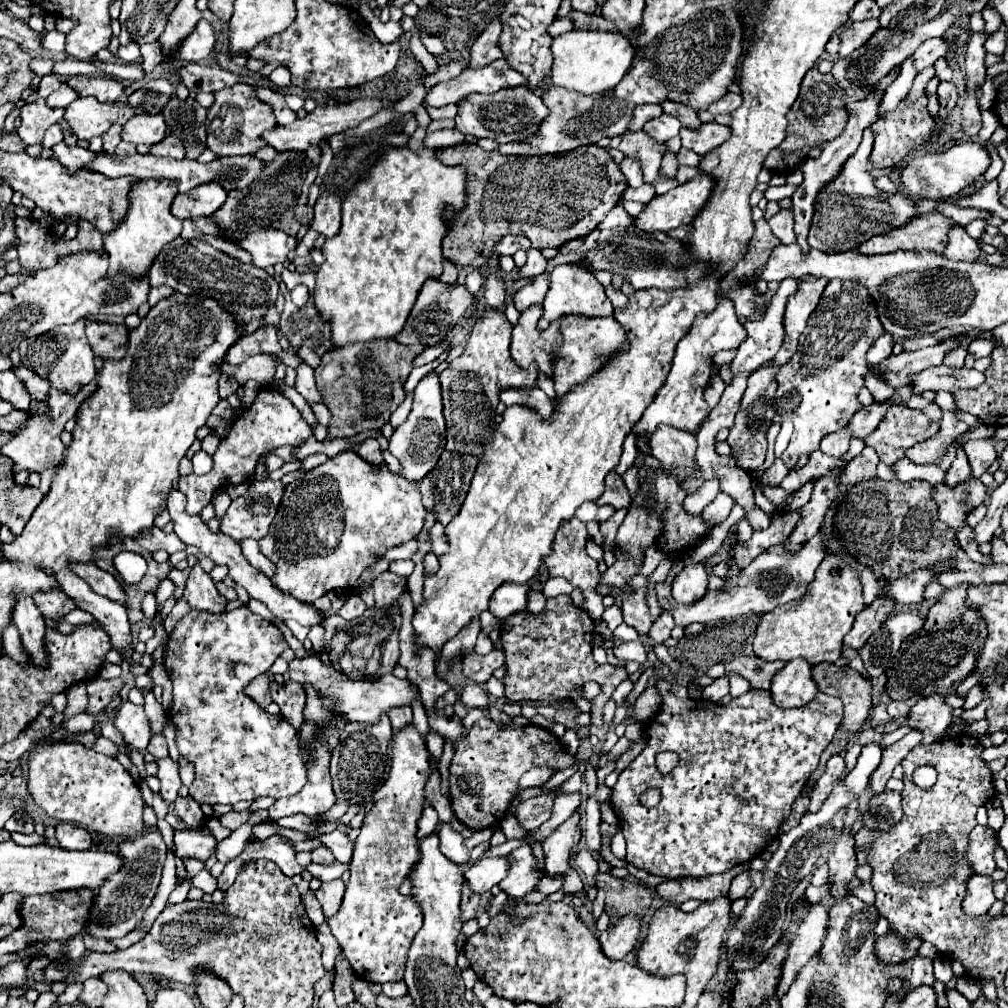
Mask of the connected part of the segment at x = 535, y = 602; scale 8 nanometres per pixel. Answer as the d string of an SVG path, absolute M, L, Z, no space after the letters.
M532 590L530 596L532 596L532 598L530 598L530 602L528 602L528 612L534 614L534 616L544 614L544 610L546 610L546 596L544 596L542 592L536 592L536 590Z

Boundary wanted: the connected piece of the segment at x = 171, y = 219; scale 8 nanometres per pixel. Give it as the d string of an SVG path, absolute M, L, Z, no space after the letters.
M140 180L130 192L130 210L118 228L104 236L104 250L110 258L110 276L126 274L132 278L144 278L154 264L160 250L180 236L182 220L170 214L174 196L178 194L174 182L170 180Z

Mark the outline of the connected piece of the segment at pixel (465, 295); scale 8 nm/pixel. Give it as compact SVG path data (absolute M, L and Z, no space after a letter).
M430 278L422 288L420 288L420 294L418 294L418 300L406 320L406 326L404 330L396 336L396 340L400 344L422 344L422 346L434 346L434 344L440 344L442 338L454 330L460 320L464 318L470 318L478 308L478 302L474 298L472 292L468 292L466 286L460 286L460 284L444 284L442 280L438 278Z

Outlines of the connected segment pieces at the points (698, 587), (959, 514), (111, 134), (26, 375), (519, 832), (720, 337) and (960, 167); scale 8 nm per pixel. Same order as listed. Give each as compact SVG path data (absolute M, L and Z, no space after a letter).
M686 564L672 584L672 598L680 604L696 602L704 598L708 590L708 568L706 564Z
M972 476L970 482L962 482L962 486L936 484L932 488L932 498L938 504L938 518L958 534L966 526L966 516L988 498L988 488L980 478Z
M118 124L110 126L110 130L102 136L102 140L104 140L104 152L108 152L108 154L114 152L114 148L116 148L116 146L120 144L120 140L122 140L120 132L122 132L122 126L118 126Z
M20 366L20 368L14 368L14 372L18 374L18 378L20 380L24 380L24 384L26 384L26 388L28 388L28 392L30 392L30 396L32 398L46 398L46 394L50 392L50 382L46 382L44 378L40 378L38 374L34 374L34 370L30 370L30 368L26 368L26 366Z
M506 816L506 818L500 822L500 830L506 834L508 840L512 840L512 838L526 838L526 834L528 834L524 828L518 826L516 818L510 818L510 816Z
M722 298L712 312L700 314L694 320L692 328L688 330L688 334L678 342L676 354L672 360L672 368L670 368L670 374L668 374L662 390L658 392L654 402L646 408L646 412L642 414L642 418L638 420L638 424L632 430L638 436L642 436L646 432L652 434L658 428L658 424L670 424L670 426L676 426L686 432L698 430L698 426L710 412L702 394L710 380L710 372L712 372L710 368L714 364L714 360L712 360L714 354L720 350L736 350L744 340L746 340L746 328L738 322L734 302L730 302L728 298Z
M962 142L952 146L950 150L942 154L922 154L908 162L908 166L902 170L902 182L906 190L916 198L928 198L928 200L944 200L958 192L962 192L966 186L972 186L978 178L984 176L988 166L992 164L990 152L978 144L978 142Z

